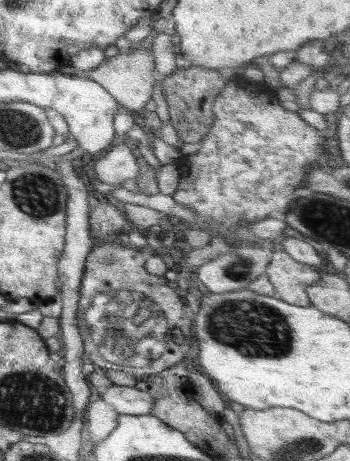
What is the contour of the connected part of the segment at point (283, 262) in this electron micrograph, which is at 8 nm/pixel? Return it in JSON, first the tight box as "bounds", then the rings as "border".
{"bounds":[265,248,322,307],"border":[[[279,248],[272,254],[271,261],[267,266],[265,273],[275,288],[275,296],[277,298],[280,298],[289,304],[296,304],[301,307],[310,305],[306,288],[309,285],[315,284],[315,282],[320,279],[322,274],[322,272],[319,271],[319,268],[309,266],[309,264],[297,262],[289,256],[289,254]]]}

